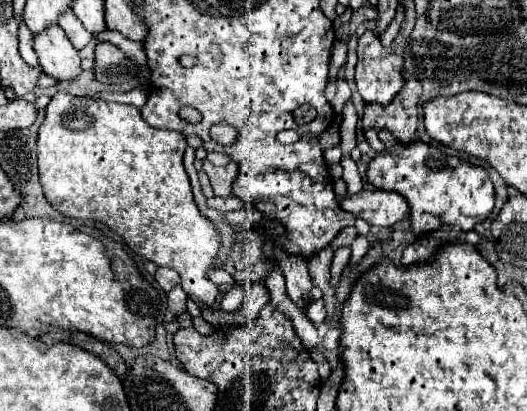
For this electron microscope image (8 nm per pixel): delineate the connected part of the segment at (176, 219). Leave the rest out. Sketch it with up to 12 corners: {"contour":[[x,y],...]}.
{"contour":[[56,92],[38,172],[60,214],[106,224],[212,306],[220,234],[182,134]]}

